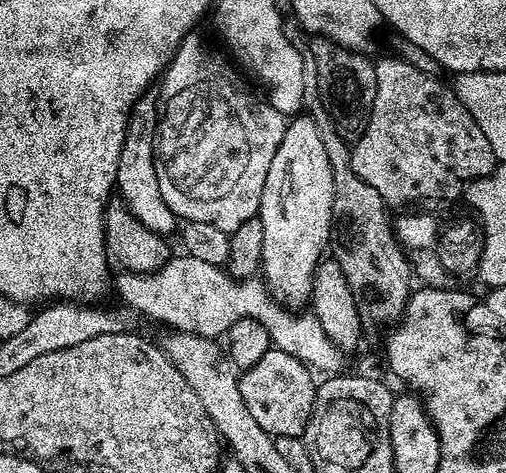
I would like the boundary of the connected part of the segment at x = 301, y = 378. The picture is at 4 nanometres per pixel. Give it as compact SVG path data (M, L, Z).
M273 347L253 367L242 370L241 399L245 399L249 415L272 437L302 437L314 409L317 381L311 376L312 370L302 361Z

